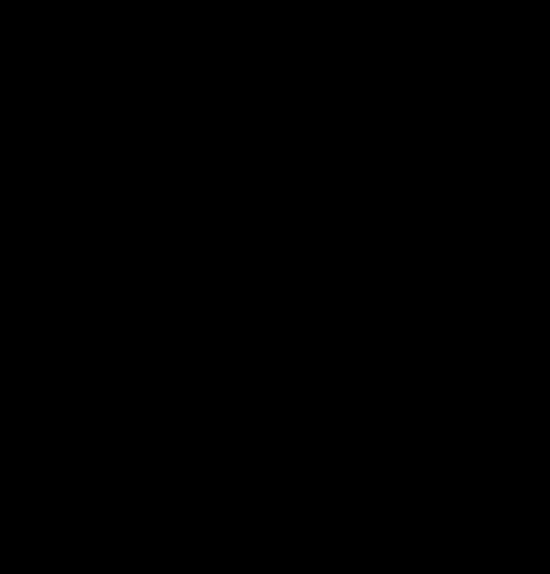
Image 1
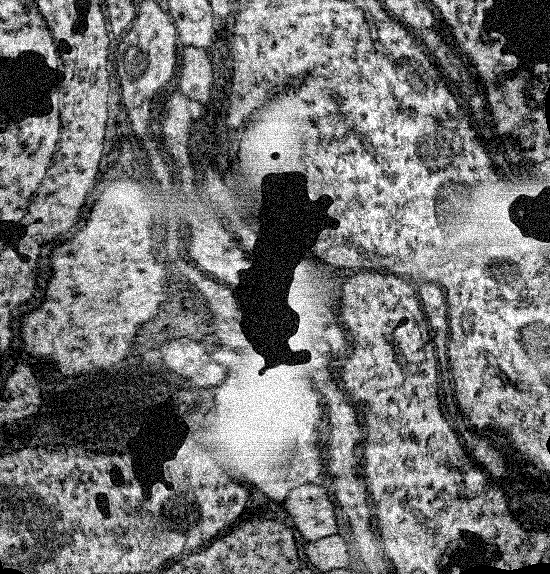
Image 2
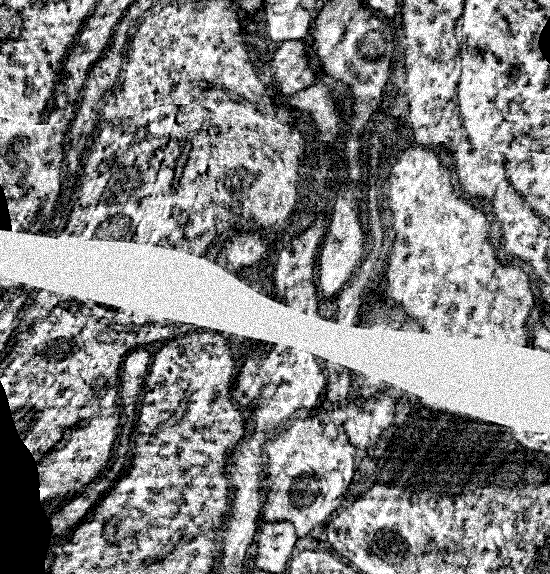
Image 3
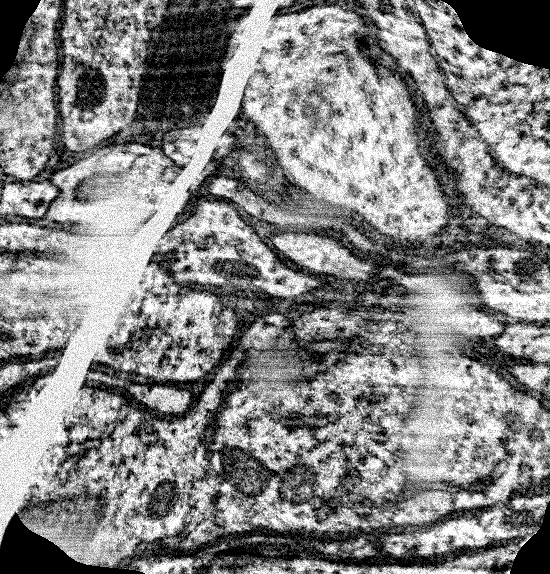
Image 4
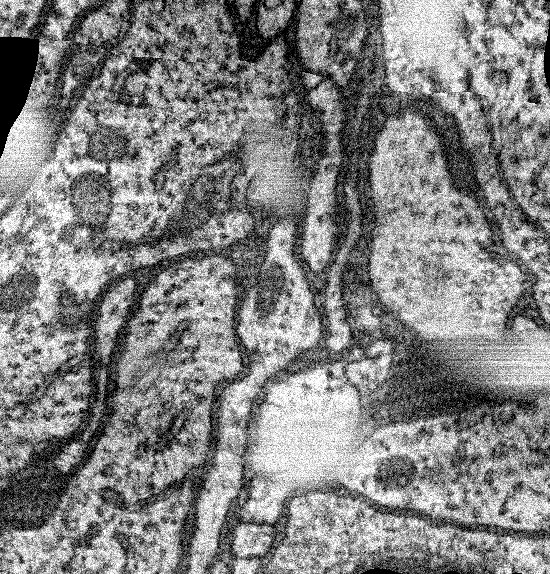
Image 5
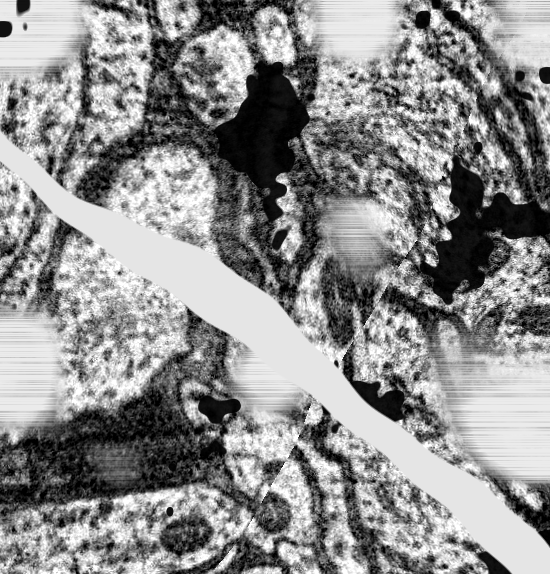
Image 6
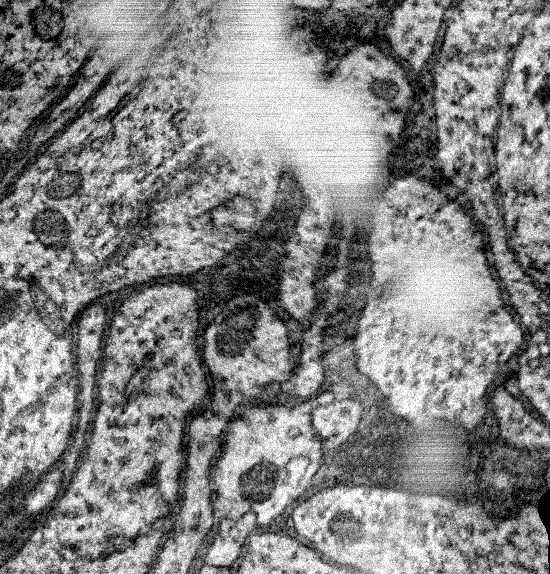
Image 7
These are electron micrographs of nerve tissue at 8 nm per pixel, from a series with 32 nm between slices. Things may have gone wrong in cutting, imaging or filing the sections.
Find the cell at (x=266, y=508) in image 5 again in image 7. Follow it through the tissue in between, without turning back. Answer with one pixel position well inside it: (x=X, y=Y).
(x=232, y=539)

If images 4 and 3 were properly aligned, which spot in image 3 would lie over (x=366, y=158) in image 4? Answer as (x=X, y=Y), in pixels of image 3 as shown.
(x=431, y=235)

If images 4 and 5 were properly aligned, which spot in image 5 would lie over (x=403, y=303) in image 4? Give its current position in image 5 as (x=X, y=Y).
(x=312, y=127)

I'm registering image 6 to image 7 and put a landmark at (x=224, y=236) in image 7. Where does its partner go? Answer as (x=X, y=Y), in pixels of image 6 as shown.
(x=356, y=193)

